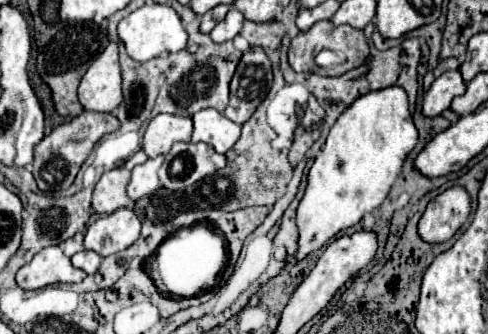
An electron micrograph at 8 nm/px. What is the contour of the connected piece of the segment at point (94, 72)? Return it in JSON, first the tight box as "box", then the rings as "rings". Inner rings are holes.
{"box":[78,43,122,113],"rings":[[[110,43],[80,81],[78,101],[84,111],[112,113],[122,103],[122,77],[118,65],[118,45]]]}

